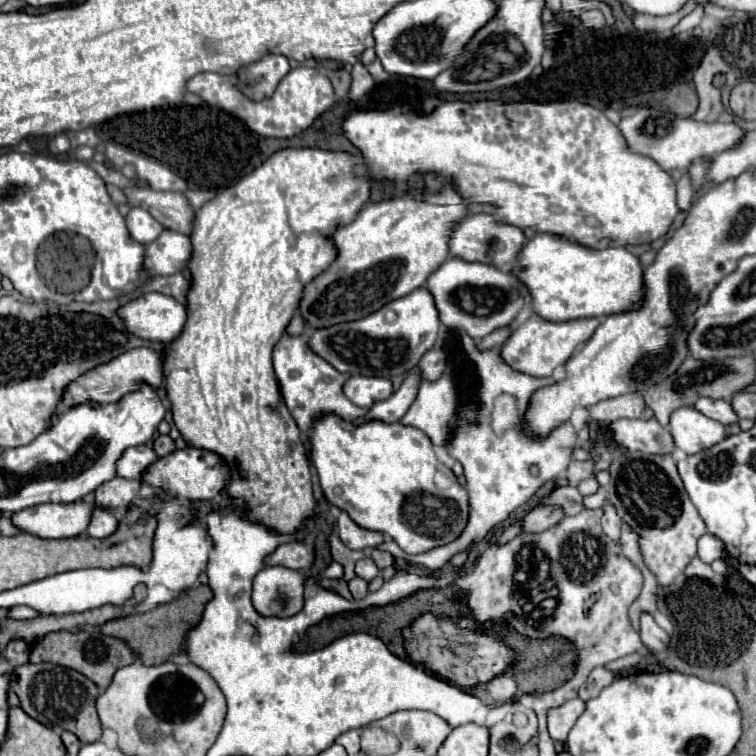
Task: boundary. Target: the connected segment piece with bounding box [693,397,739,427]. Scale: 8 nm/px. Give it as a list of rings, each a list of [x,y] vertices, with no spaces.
[[[703,397],[703,399],[699,399],[693,407],[699,409],[703,415],[715,419],[715,421],[721,421],[725,427],[727,427],[727,425],[733,425],[733,423],[739,421],[739,417],[737,417],[737,413],[733,411],[731,403],[721,401],[721,399],[715,401],[715,399],[707,399],[707,397]]]

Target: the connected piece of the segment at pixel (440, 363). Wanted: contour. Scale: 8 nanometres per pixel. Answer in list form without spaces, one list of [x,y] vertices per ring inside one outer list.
[[[443,349],[427,351],[419,361],[419,375],[423,381],[437,381],[447,367],[447,355]]]

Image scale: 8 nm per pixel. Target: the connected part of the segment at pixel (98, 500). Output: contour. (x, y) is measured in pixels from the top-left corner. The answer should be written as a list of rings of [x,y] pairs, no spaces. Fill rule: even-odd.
[[[113,477],[111,481],[105,481],[95,491],[95,505],[105,507],[109,511],[123,509],[139,491],[141,481],[129,481],[123,477]]]

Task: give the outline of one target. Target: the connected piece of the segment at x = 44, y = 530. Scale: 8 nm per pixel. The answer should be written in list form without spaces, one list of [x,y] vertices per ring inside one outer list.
[[[75,501],[71,505],[35,505],[31,509],[21,509],[11,515],[11,523],[23,531],[37,535],[41,539],[65,539],[75,537],[87,529],[93,505]]]

